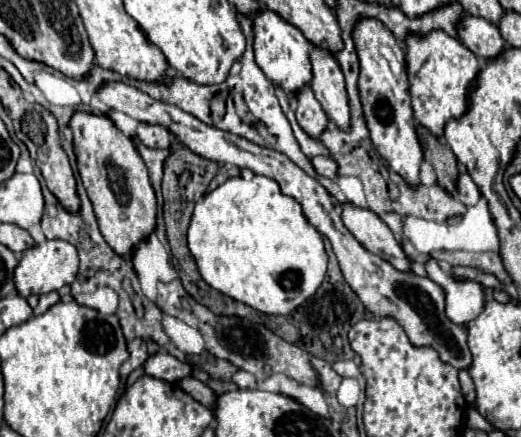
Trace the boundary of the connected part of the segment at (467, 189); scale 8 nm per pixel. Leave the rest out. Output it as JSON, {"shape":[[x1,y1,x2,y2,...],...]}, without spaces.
{"shape":[[462,173,458,177,458,193,456,197,464,203,464,205,476,205,480,201,480,191,476,189,476,183,472,181,472,177,468,177,468,173]]}

